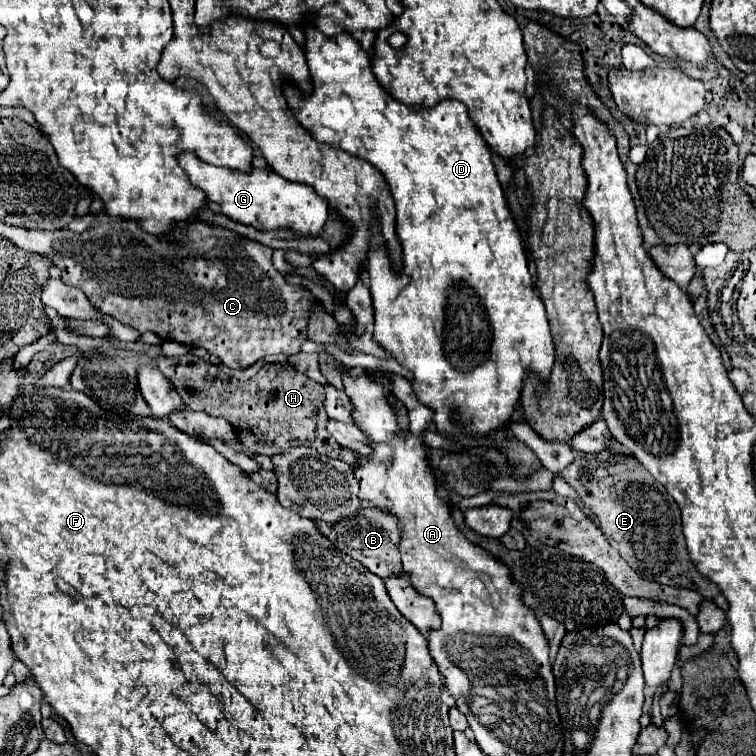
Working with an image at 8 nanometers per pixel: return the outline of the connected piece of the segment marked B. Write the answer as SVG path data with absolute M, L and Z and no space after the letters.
M362 509L356 515L350 517L342 517L336 523L326 523L326 521L318 521L314 519L318 531L330 539L330 543L348 553L352 559L360 561L368 571L376 573L378 577L388 577L392 573L400 573L402 565L400 565L400 557L398 557L398 525L394 521L394 517L390 517L388 513L382 513L378 509Z

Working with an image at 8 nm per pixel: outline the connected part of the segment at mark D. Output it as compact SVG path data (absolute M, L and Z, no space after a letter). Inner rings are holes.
M304 23L304 55L306 55L306 63L310 69L310 83L312 89L304 91L300 89L290 77L282 79L282 93L292 109L292 113L296 115L296 119L300 121L300 125L310 131L312 139L330 147L338 147L354 157L366 159L370 165L374 165L376 169L380 169L380 173L386 177L388 185L390 185L390 193L394 197L396 203L396 233L400 237L400 245L402 245L402 257L404 257L404 269L400 273L394 273L390 269L390 261L388 261L388 249L384 243L384 238L380 233L380 227L376 221L372 225L372 249L370 249L370 257L368 257L368 279L370 279L370 295L374 301L374 339L388 349L396 361L404 367L408 367L414 373L414 391L418 395L418 399L428 405L434 411L434 423L438 427L440 433L474 433L474 435L486 435L498 427L506 427L506 423L512 419L512 413L516 409L516 403L520 399L520 391L522 391L522 381L526 377L526 371L534 371L538 373L542 379L548 377L552 363L554 363L554 343L552 343L552 335L548 329L548 319L546 319L546 311L544 305L534 289L532 283L532 275L528 271L528 261L526 261L526 253L524 253L524 245L520 239L520 231L510 215L510 209L506 205L500 181L496 177L494 165L490 161L490 149L484 141L484 137L478 133L474 121L468 115L466 105L462 105L456 99L444 99L440 103L436 103L434 107L424 107L424 105L404 105L398 99L394 99L374 77L372 69L370 69L370 61L368 61L368 53L360 47L360 43L350 35L350 33L338 33L334 37L326 37L324 33L320 33L314 25ZM458 413L462 427L454 427L450 423L450 415Z

